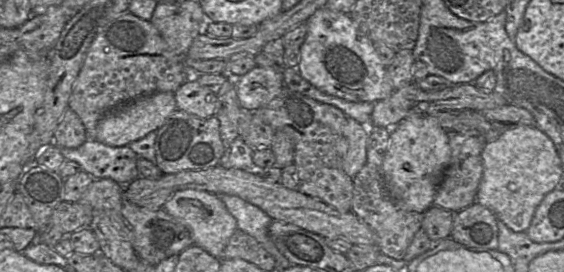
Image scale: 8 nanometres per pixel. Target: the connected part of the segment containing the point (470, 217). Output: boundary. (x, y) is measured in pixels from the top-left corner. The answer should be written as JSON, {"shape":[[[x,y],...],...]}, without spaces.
{"shape":[[[474,202],[469,207],[454,213],[449,237],[470,249],[497,250],[497,217],[488,208]]]}

